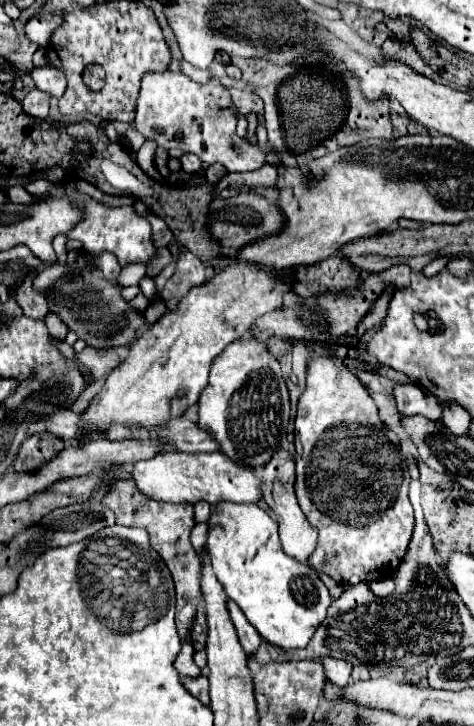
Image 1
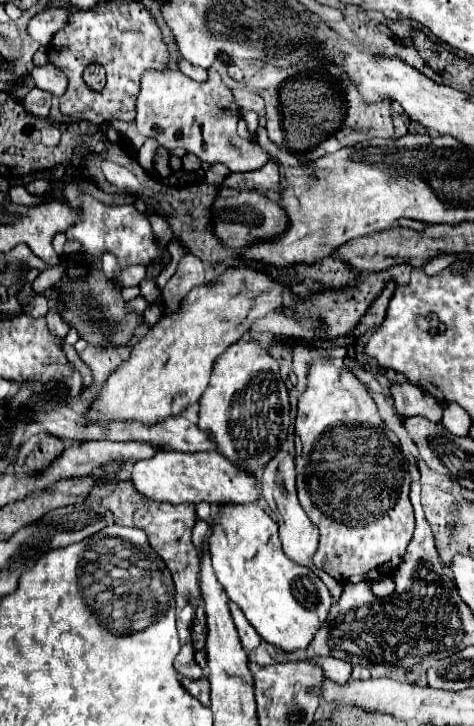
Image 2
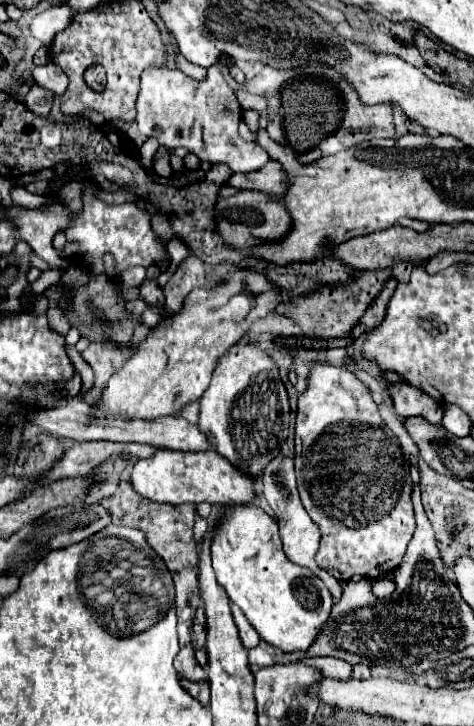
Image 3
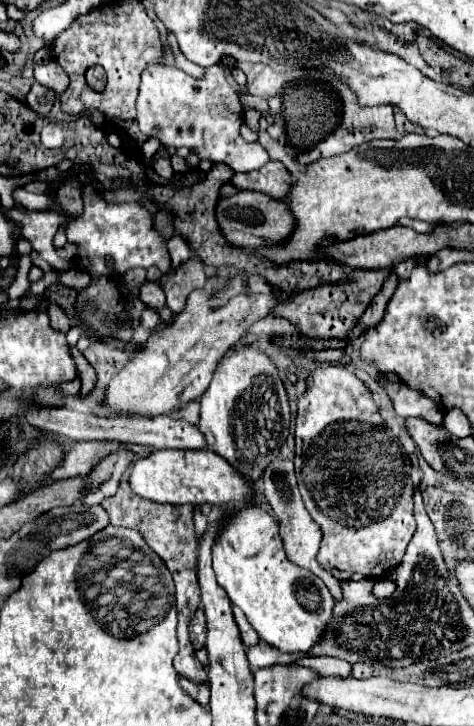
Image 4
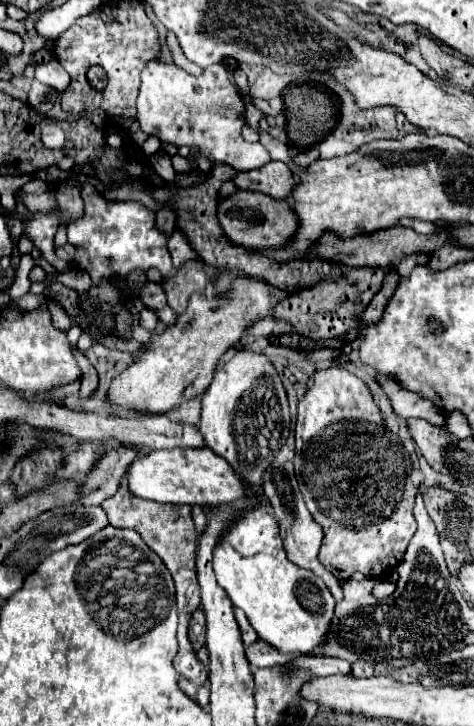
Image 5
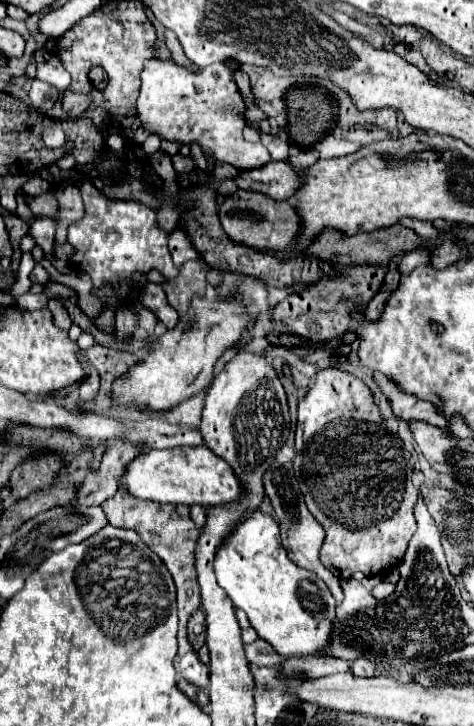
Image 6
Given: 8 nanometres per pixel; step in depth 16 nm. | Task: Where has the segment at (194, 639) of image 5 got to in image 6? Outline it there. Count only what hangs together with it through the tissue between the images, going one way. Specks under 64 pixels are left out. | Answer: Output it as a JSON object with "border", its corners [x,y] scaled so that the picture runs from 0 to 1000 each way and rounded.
{"border":[[[409,843],[397,854],[397,882],[405,887],[405,893],[418,898],[430,884],[435,884],[435,857],[430,857],[430,846],[426,843]]]}

